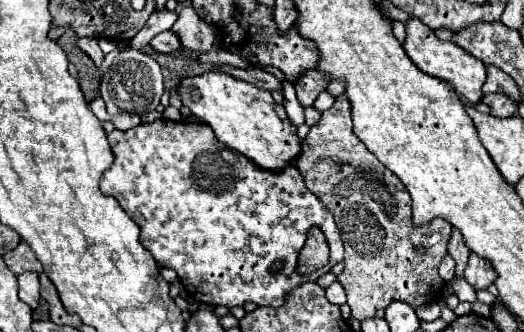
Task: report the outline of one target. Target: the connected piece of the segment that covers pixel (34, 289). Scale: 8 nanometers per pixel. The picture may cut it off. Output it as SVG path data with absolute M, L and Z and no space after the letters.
M24 272L18 276L18 284L20 284L20 300L26 302L32 310L38 306L38 298L40 298L40 282L38 282L38 274L34 272Z

